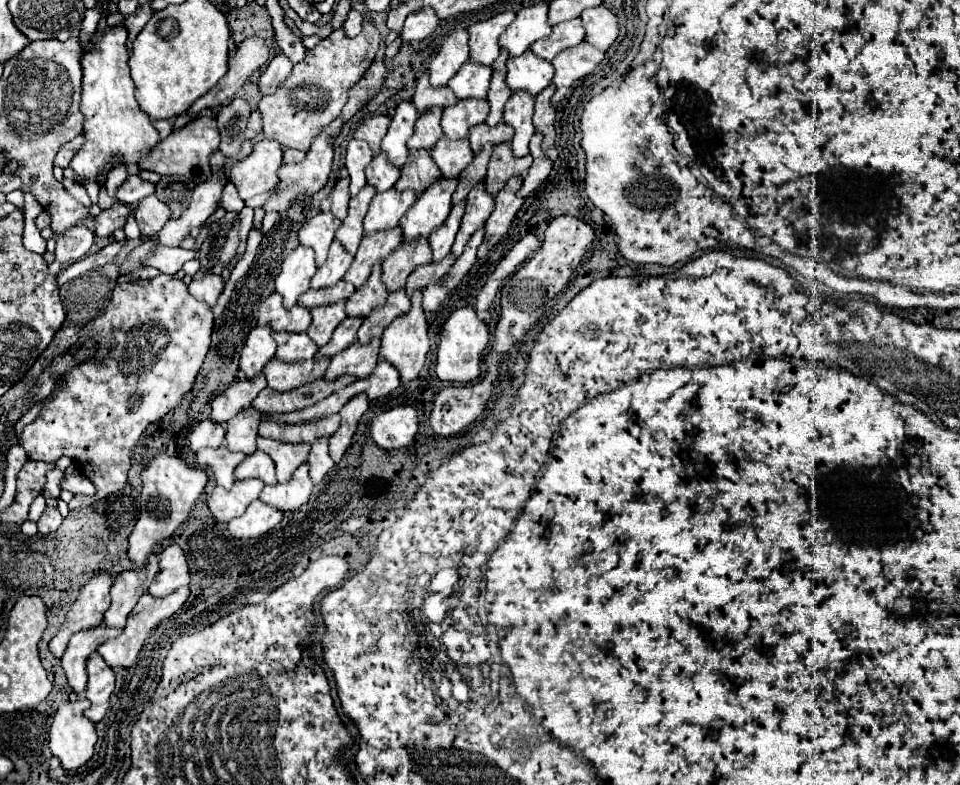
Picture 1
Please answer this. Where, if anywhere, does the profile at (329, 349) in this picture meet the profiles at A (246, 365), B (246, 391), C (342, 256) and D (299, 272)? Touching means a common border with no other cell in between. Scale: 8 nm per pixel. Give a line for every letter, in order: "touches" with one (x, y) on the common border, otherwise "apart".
A: apart
B: apart
C: apart
D: apart

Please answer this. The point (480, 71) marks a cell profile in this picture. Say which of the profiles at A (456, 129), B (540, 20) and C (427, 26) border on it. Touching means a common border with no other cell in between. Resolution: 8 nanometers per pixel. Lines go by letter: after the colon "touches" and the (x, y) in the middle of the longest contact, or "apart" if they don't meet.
A: touches (473, 98)
B: apart
C: apart

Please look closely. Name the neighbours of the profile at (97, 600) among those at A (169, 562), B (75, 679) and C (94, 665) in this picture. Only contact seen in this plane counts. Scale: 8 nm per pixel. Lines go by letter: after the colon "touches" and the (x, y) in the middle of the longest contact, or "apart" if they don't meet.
A: apart
B: touches (76, 632)
C: apart

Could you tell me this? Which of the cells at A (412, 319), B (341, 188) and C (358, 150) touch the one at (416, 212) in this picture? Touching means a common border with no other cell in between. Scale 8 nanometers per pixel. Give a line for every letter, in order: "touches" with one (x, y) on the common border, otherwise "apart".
A: apart
B: apart
C: apart

